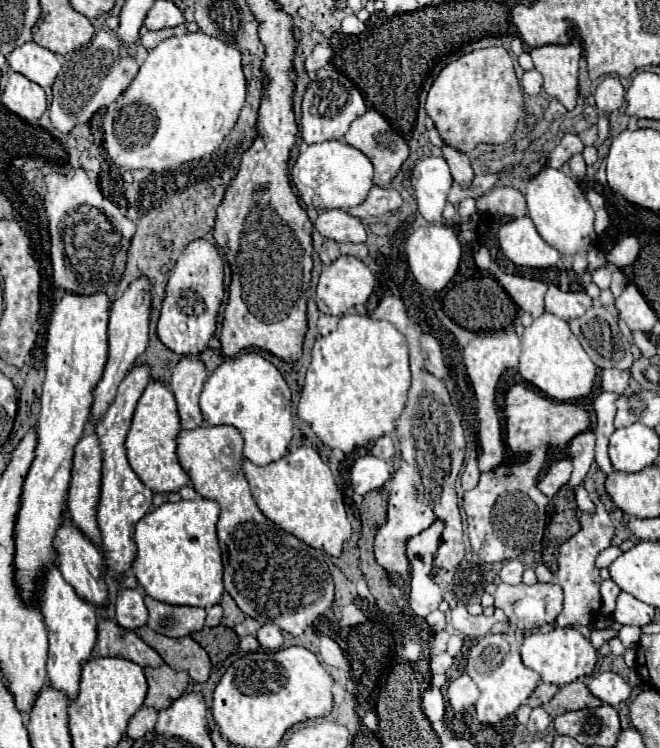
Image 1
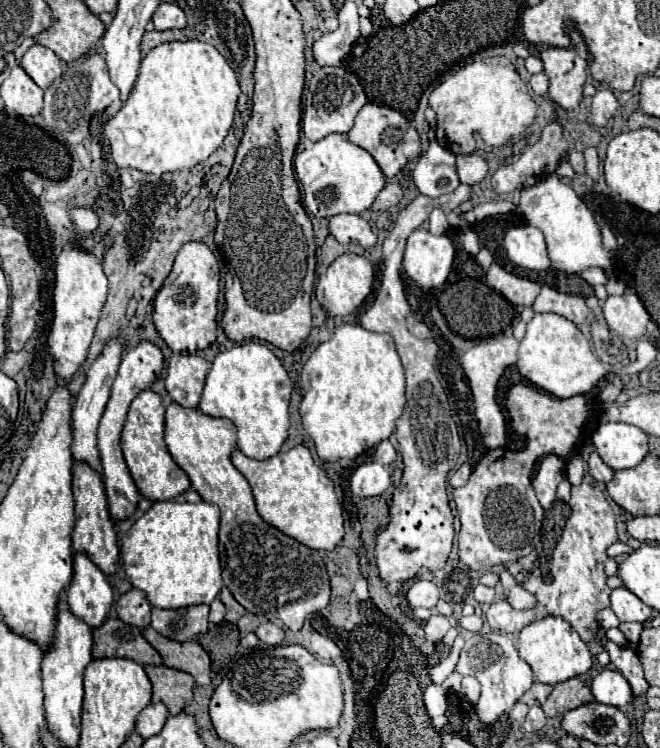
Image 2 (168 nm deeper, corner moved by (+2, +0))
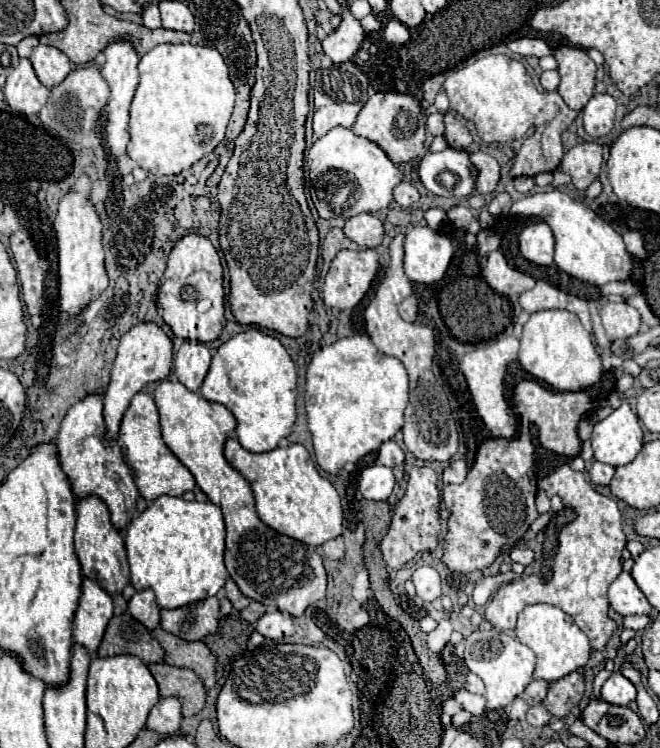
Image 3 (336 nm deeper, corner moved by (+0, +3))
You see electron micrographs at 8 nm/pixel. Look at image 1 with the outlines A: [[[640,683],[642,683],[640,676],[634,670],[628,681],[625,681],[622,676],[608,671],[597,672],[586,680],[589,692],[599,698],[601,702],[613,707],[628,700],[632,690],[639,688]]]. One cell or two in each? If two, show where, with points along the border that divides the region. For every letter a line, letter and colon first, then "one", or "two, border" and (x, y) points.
A: one

